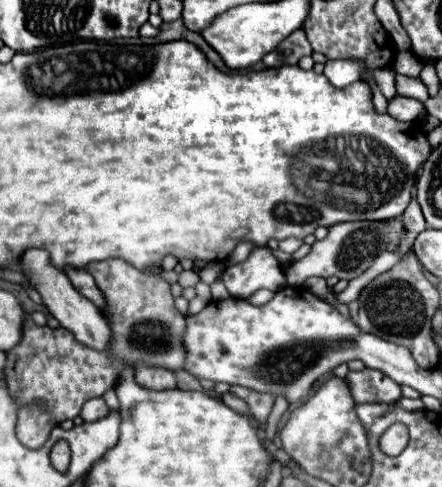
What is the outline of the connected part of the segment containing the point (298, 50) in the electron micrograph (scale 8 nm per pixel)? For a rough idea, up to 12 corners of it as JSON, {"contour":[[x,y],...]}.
{"contour":[[295,30],[263,58],[265,66],[297,64],[311,54],[305,30]]}

